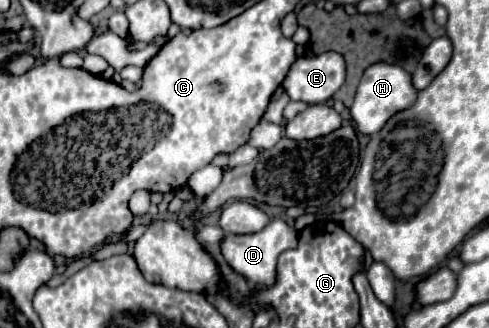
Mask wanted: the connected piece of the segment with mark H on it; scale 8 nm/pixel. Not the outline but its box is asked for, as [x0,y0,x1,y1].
[349,63,417,135]

